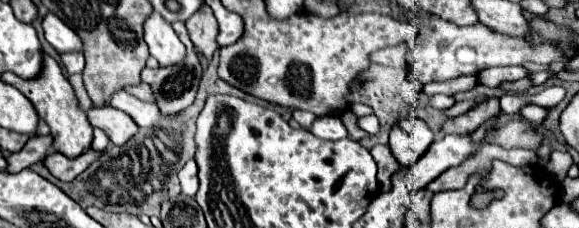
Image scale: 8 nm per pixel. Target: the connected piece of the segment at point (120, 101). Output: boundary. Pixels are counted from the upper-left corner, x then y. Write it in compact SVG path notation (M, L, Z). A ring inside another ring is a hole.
M118 91L116 95L112 95L108 105L126 111L136 123L140 123L140 127L148 127L148 129L156 127L156 123L160 123L162 119L160 109L154 103L140 101L134 95L128 95L126 91Z

